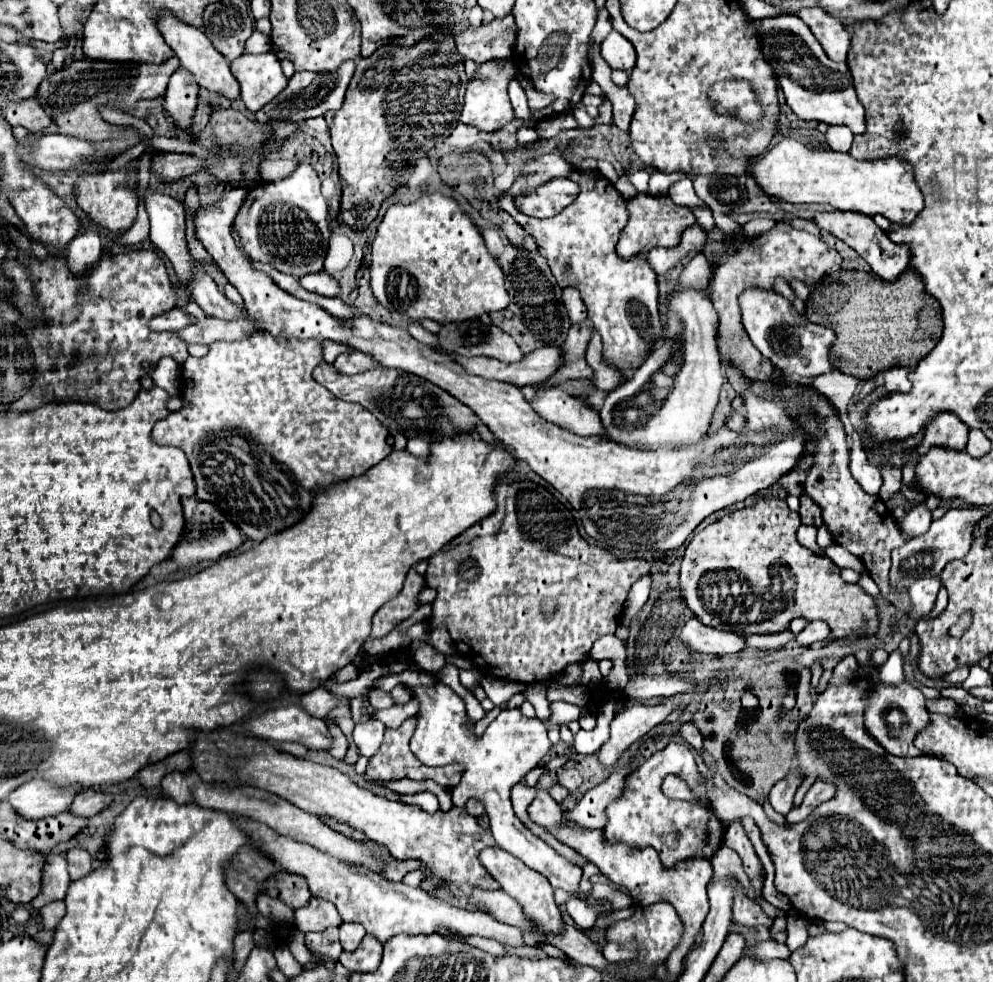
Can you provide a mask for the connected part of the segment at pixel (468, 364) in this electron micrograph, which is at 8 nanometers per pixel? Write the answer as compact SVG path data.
M541 347L541 349L525 355L525 359L521 363L501 363L497 359L491 359L491 357L463 357L463 355L453 355L449 351L445 355L449 355L455 363L459 363L461 367L465 367L465 371L469 375L479 375L483 379L505 381L505 383L513 383L517 387L541 383L541 381L545 381L561 365L561 349L559 347Z

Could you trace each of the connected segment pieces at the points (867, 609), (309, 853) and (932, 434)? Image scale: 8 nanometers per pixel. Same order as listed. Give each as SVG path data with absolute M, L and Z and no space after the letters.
M761 499L755 505L733 511L721 517L717 523L701 529L687 545L679 573L681 597L695 617L707 627L725 627L737 635L781 633L795 617L803 617L807 621L823 619L831 627L831 635L839 639L849 633L863 635L865 627L871 633L877 633L879 617L873 597L867 595L859 585L845 583L840 577L840 568L831 559L819 557L811 549L803 547L795 537L799 523L799 513L791 511L785 501Z
M249 821L245 823L245 831L251 835L251 841L269 857L275 859L285 871L303 875L309 883L311 895L329 899L335 903L343 923L359 923L365 927L369 935L375 935L375 939L385 945L393 935L407 933L407 935L429 935L437 933L437 927L449 927L455 933L463 937L487 937L503 943L505 947L519 947L523 945L523 937L519 929L513 929L511 925L497 923L493 917L479 913L479 911L465 911L461 907L449 905L439 897L429 895L421 887L409 887L405 883L393 883L387 881L375 873L367 873L367 869L351 867L347 863L339 863L329 859L327 855L319 853L315 847L307 843L293 841L291 837L283 837L275 833L271 827L265 827L263 823Z
M941 411L941 415L935 415L927 425L923 443L917 447L917 451L925 453L933 445L965 449L967 435L969 435L969 427L961 419L957 419L957 415L951 415L951 411Z

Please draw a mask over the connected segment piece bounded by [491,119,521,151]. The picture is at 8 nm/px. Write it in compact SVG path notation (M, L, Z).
M511 121L509 125L505 125L503 129L499 129L495 135L493 135L493 139L491 139L491 145L495 147L495 149L499 149L499 151L505 151L505 149L513 149L513 147L517 147L519 143L517 143L517 139L515 139L515 133L517 133L517 129L521 127L521 121Z

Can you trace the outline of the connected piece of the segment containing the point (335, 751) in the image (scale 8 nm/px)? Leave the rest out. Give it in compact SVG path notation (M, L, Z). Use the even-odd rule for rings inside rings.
M329 727L329 731L335 737L335 745L331 747L331 755L341 761L345 757L345 753L347 753L347 737L343 735L343 731L339 727Z

